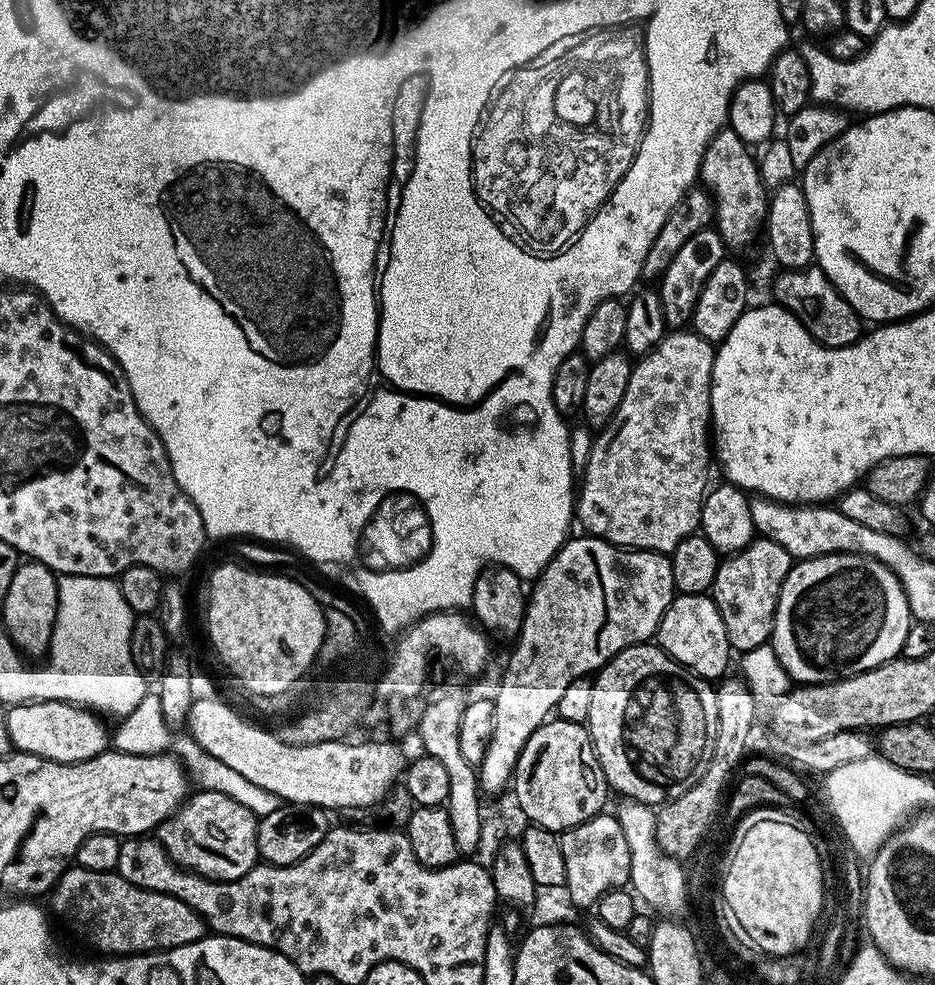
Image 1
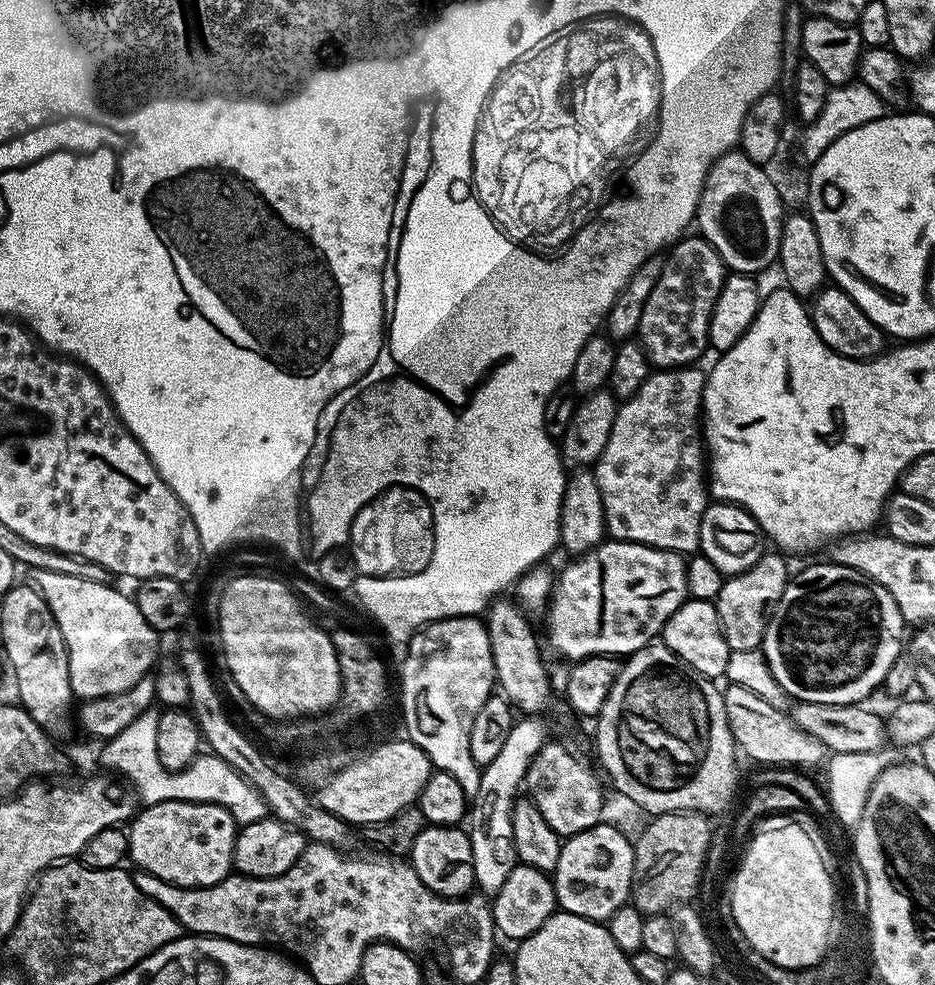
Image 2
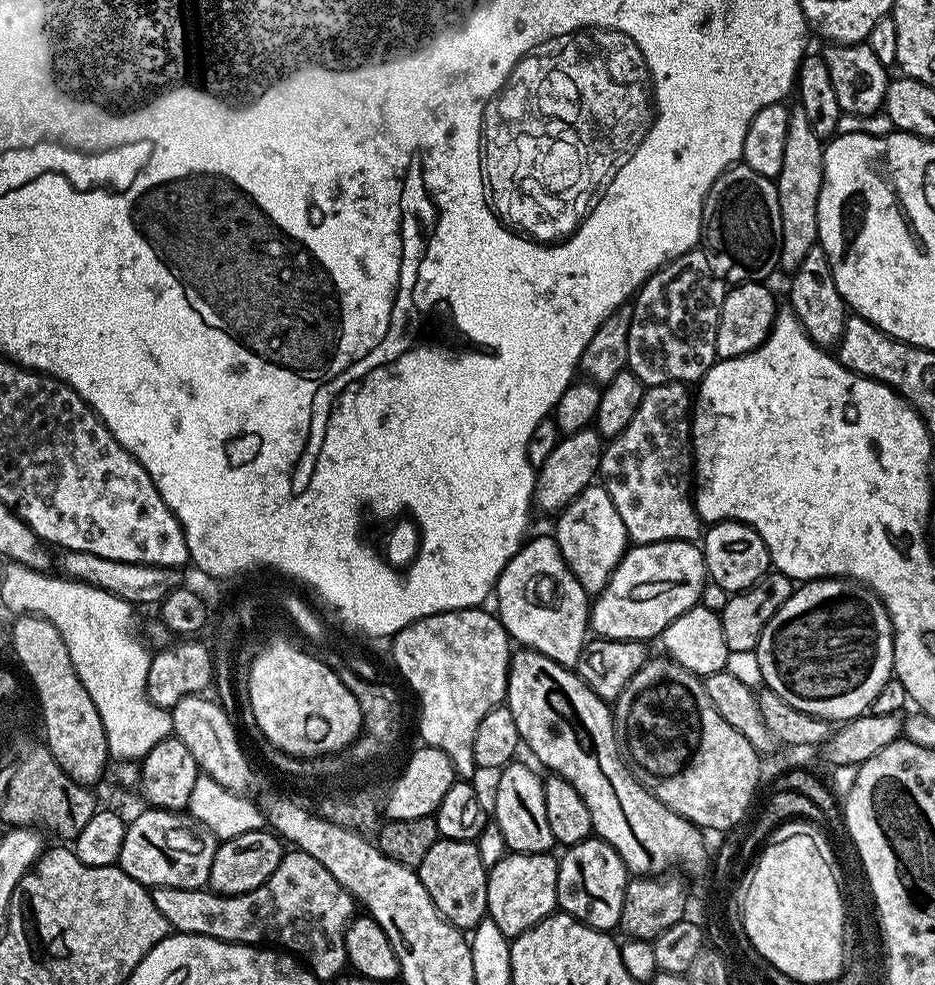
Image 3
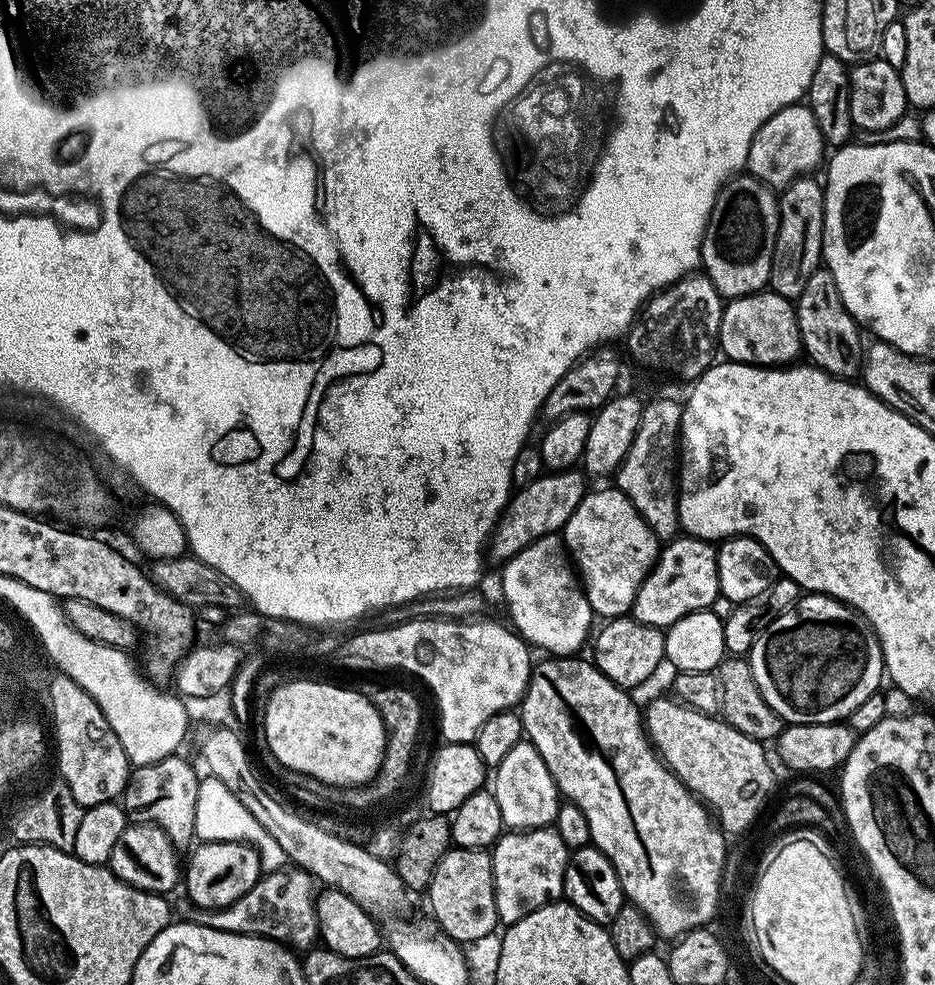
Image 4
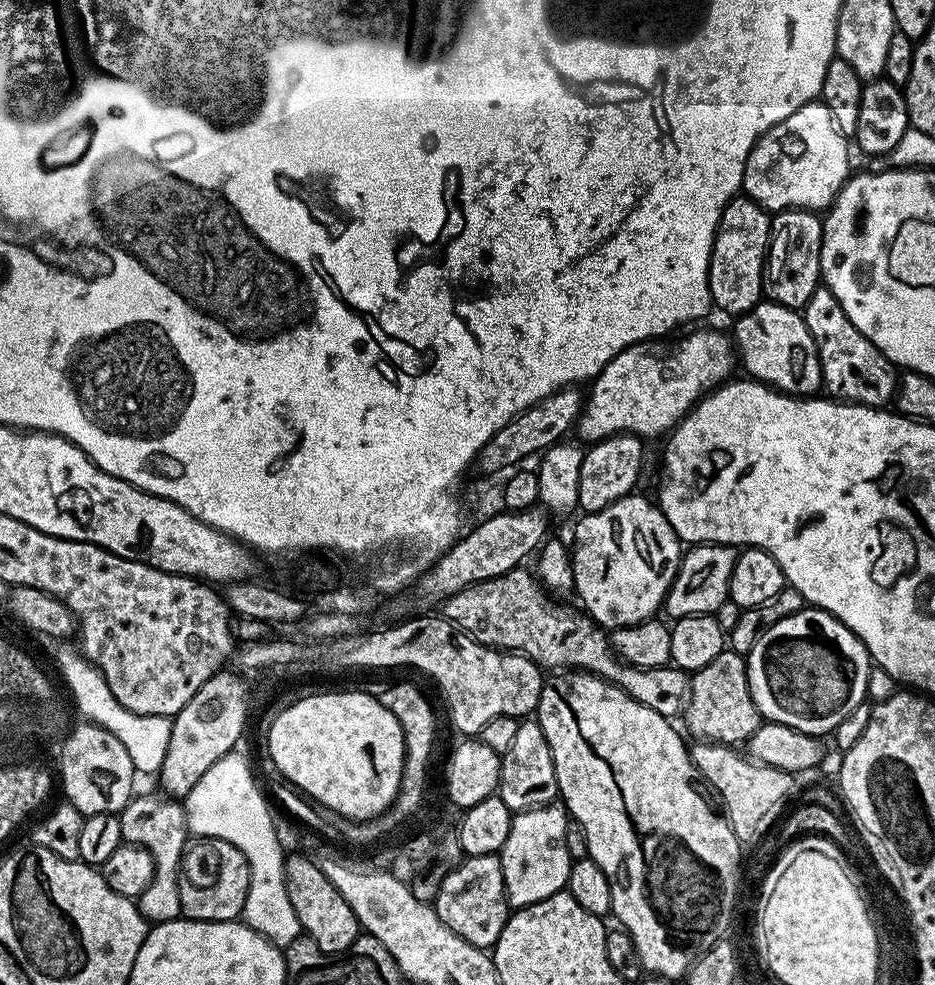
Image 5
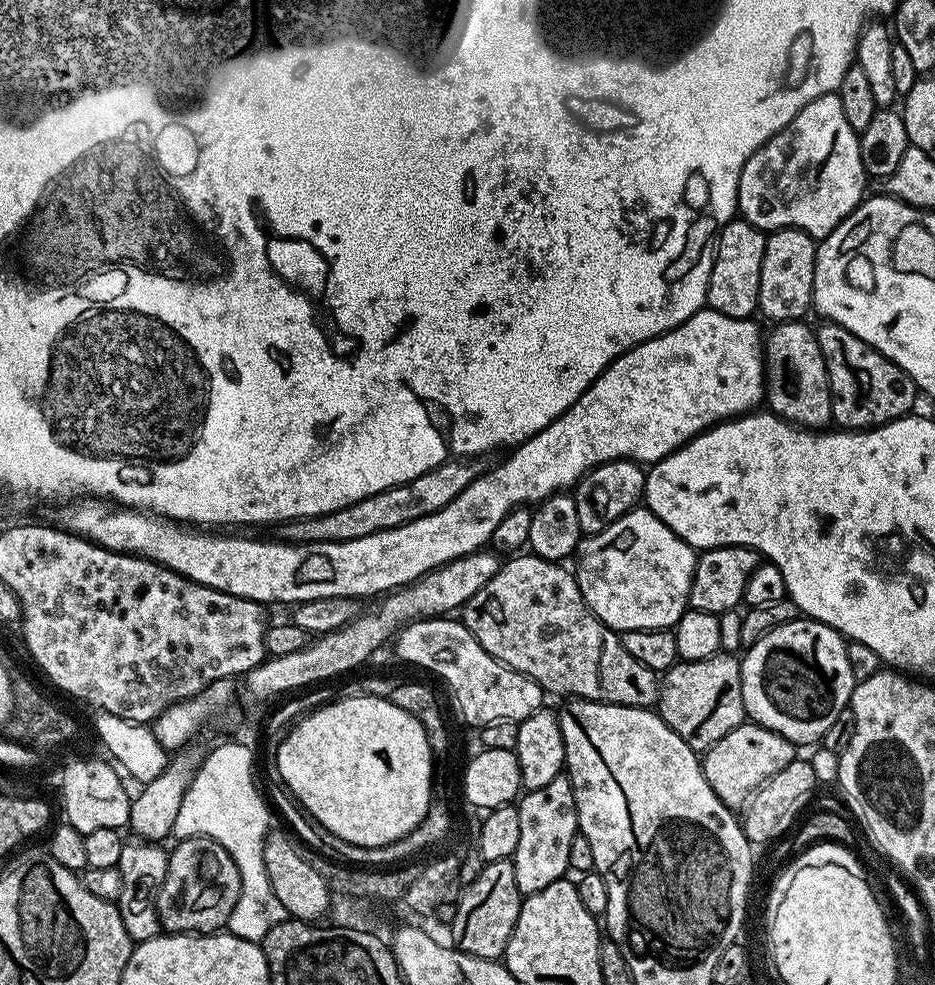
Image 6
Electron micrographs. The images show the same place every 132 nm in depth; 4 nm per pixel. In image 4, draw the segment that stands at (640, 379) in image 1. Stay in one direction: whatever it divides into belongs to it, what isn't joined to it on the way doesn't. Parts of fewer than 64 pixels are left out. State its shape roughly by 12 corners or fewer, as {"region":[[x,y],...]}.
{"region":[[681,401],[642,407],[615,487],[656,539],[681,531]]}

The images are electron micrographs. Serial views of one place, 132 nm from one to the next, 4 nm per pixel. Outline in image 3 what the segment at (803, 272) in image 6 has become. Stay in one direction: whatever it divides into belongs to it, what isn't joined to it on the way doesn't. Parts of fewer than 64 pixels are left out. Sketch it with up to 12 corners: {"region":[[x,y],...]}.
{"region":[[799,102],[788,108],[780,268],[818,244],[825,141]]}

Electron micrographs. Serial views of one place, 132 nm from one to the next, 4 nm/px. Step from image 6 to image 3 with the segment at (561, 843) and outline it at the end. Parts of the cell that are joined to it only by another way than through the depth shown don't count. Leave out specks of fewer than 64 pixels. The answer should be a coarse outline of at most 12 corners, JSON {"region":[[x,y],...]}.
{"region":[[508,852],[487,917],[515,938],[557,911],[558,860]]}

